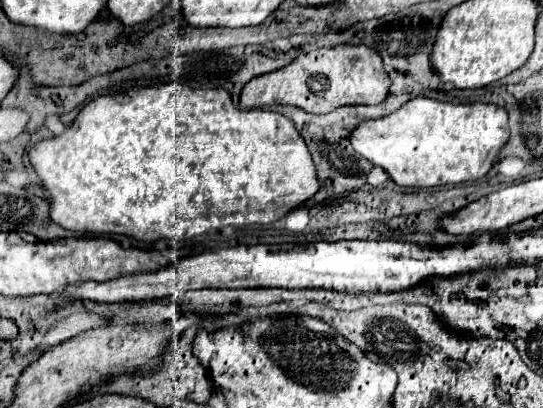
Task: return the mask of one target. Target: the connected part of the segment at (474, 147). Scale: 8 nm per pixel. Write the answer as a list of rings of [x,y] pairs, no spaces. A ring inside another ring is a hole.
[[[414,98],[396,114],[356,126],[350,136],[360,156],[384,168],[398,186],[406,188],[476,182],[490,172],[508,140],[508,112],[504,108],[482,102],[450,104],[432,98]]]

